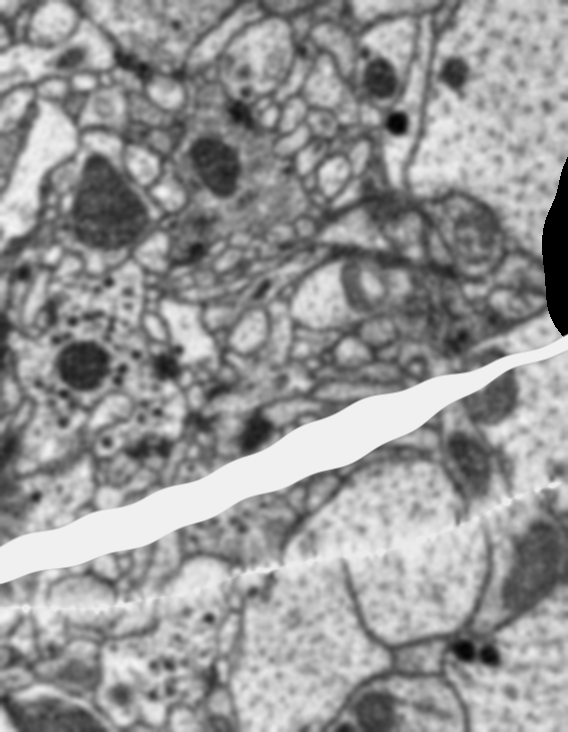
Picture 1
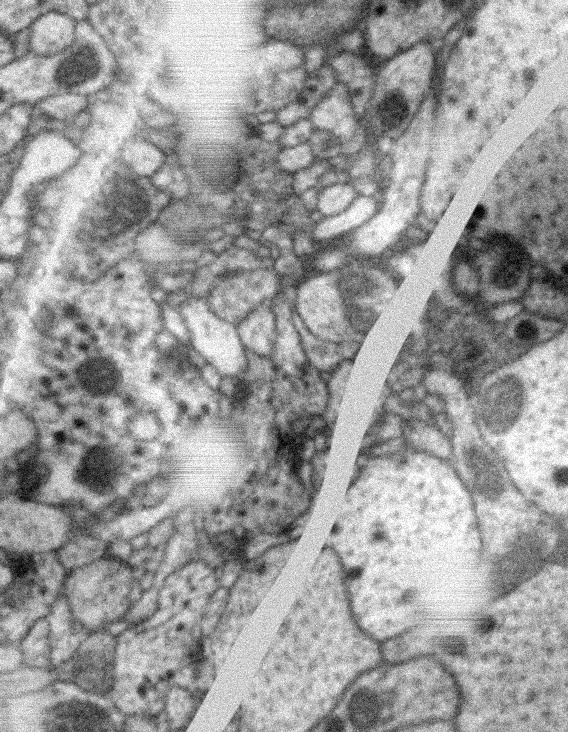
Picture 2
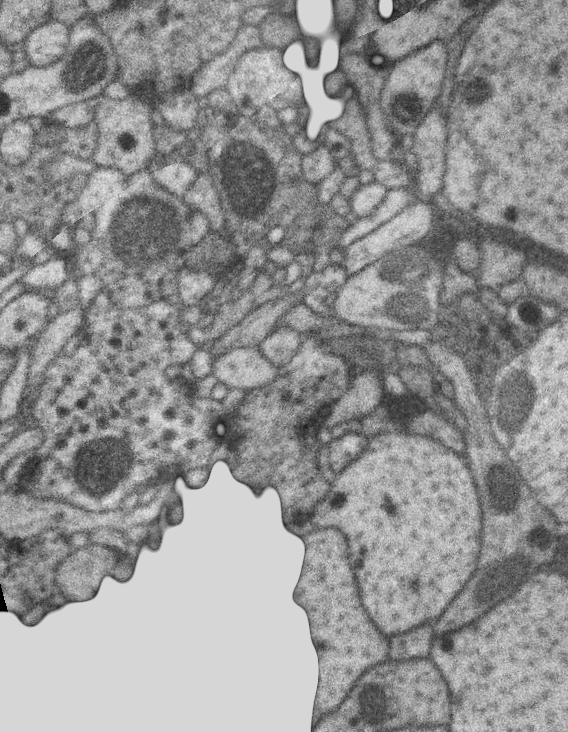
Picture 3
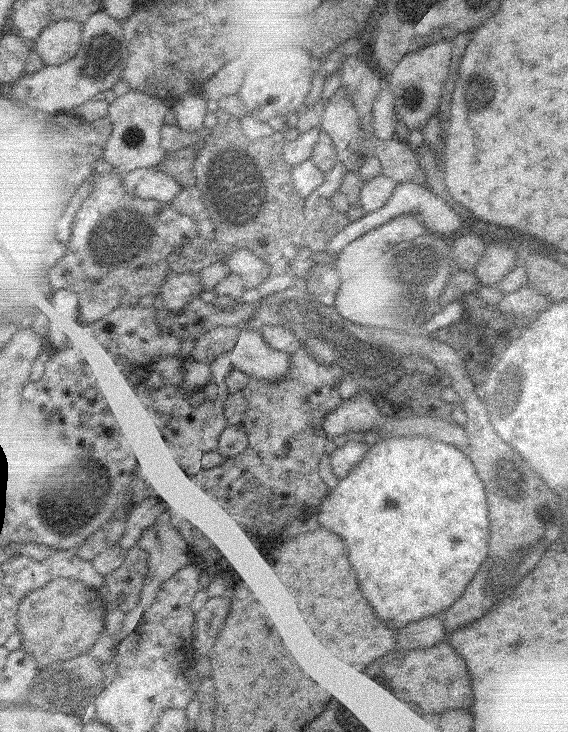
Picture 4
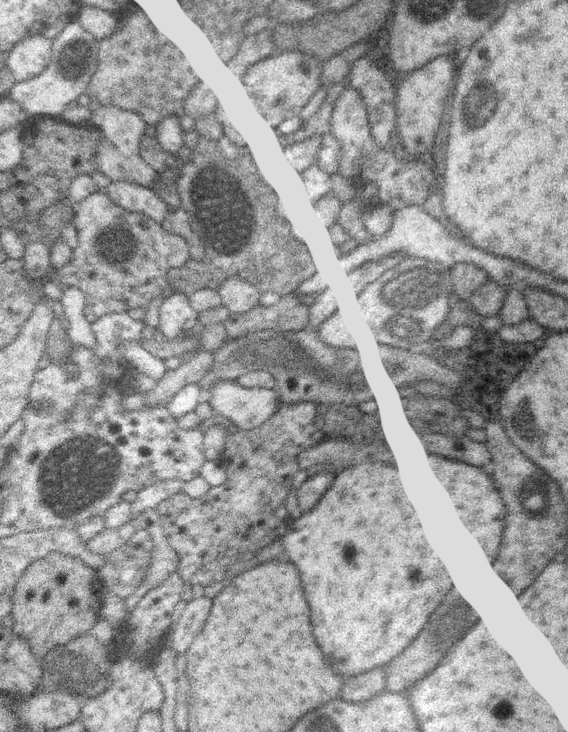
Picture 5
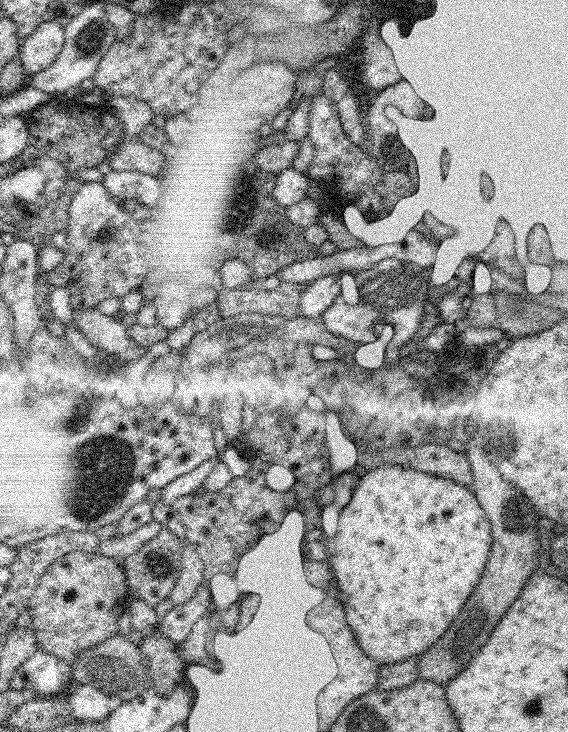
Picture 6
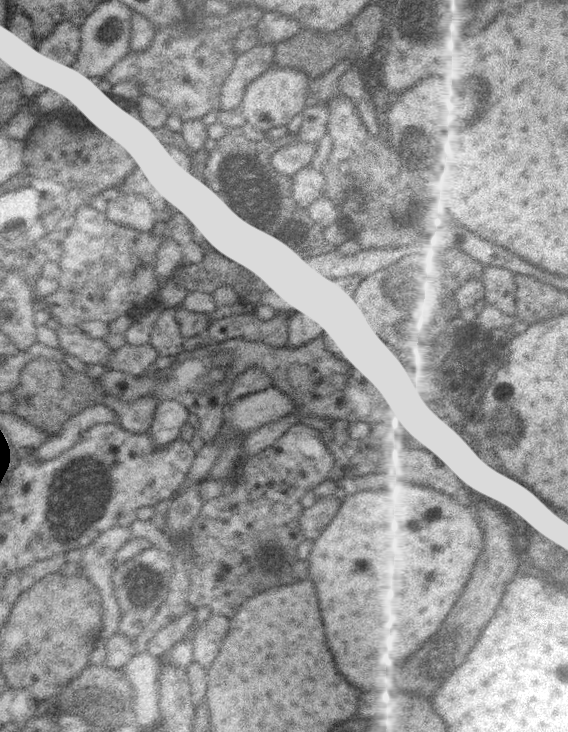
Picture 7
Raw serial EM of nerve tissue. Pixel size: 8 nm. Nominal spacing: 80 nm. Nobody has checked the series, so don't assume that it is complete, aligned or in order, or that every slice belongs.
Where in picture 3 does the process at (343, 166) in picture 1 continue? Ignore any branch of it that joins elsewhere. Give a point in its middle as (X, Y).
(368, 197)

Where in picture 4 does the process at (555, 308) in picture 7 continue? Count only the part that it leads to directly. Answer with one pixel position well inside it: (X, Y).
(547, 277)

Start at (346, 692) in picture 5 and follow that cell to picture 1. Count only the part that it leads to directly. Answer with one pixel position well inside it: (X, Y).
(425, 659)

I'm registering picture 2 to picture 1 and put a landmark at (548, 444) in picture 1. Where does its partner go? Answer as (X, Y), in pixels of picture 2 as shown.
(553, 450)

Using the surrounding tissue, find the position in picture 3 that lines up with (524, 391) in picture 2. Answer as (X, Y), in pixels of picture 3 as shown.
(536, 379)

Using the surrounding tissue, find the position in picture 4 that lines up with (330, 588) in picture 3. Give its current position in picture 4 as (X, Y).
(331, 582)

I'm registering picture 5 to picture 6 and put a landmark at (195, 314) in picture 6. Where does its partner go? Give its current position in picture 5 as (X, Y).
(200, 337)

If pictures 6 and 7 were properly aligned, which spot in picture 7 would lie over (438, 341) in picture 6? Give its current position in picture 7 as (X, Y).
(458, 320)

